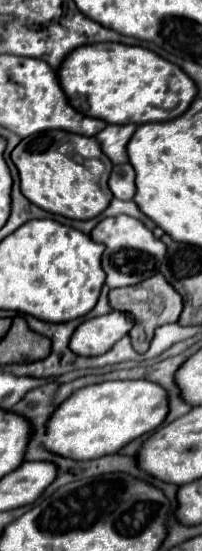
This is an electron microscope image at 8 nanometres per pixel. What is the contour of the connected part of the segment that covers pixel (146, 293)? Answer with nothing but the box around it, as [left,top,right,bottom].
[109,274,181,352]

